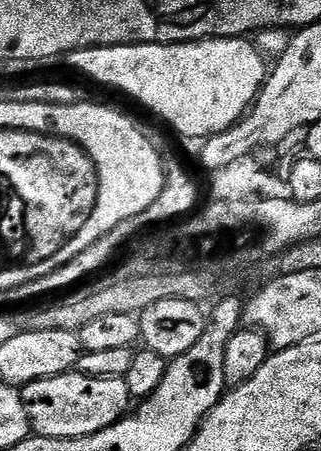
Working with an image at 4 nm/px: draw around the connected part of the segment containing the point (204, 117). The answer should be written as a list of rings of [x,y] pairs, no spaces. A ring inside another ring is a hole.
[[[247,37],[197,39],[194,43],[132,43],[122,47],[84,47],[70,52],[65,62],[75,71],[88,75],[95,83],[116,87],[132,95],[143,107],[160,115],[173,130],[187,139],[202,141],[229,129],[251,109],[259,88],[269,74],[268,60]]]

